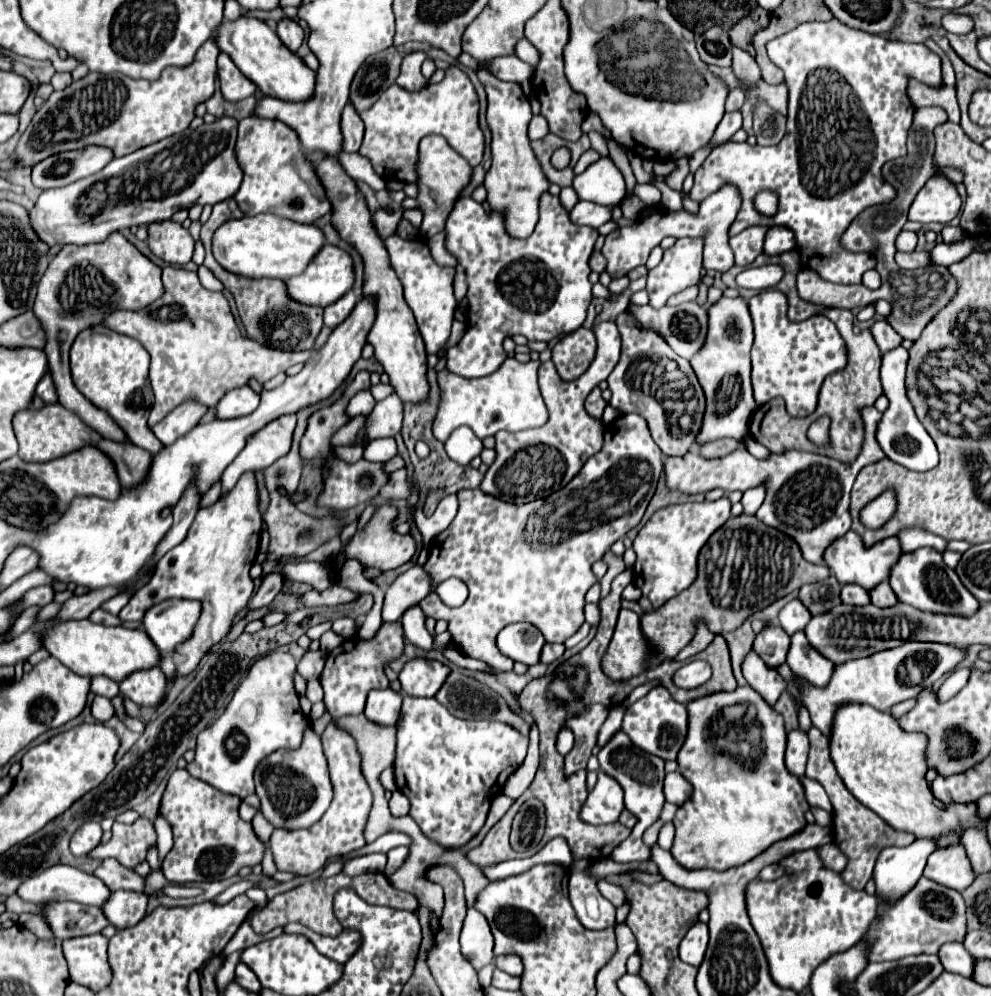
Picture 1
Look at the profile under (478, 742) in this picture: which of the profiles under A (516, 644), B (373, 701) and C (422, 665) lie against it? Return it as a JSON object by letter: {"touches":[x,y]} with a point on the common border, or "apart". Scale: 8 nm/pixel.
{"A":"apart","B":{"touches":[400,710]},"C":{"touches":[418,696]}}

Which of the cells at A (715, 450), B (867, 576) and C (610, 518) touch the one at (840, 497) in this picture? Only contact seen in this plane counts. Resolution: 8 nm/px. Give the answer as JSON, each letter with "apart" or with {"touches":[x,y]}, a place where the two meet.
{"A":{"touches":[715,457]},"B":{"touches":[832,543]},"C":{"touches":[662,466]}}

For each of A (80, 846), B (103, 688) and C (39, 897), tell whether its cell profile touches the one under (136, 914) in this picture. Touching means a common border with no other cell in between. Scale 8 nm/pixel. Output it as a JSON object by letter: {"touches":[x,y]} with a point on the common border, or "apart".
{"A":"apart","B":"apart","C":{"touches":[106,899]}}

